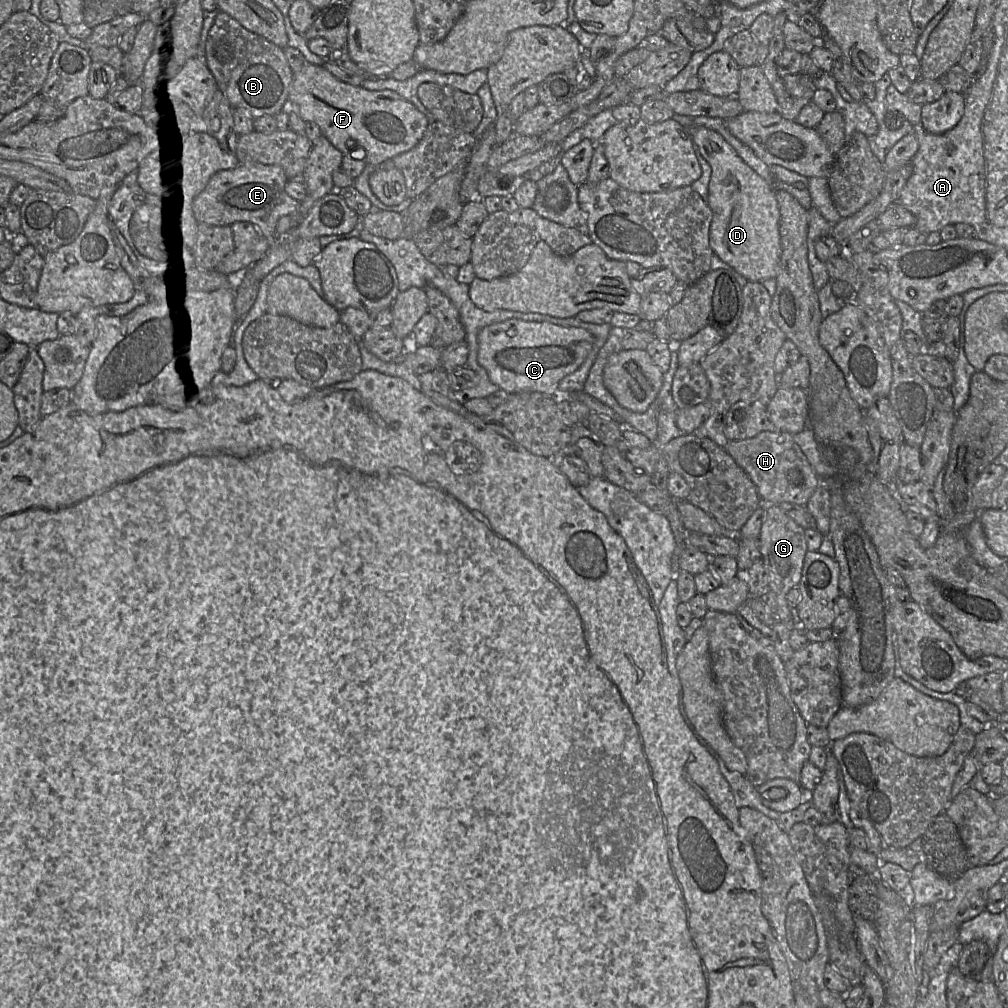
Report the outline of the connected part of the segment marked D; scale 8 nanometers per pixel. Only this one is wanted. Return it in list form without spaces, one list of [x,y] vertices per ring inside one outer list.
[[[703,126],[689,129],[694,144],[712,169],[708,205],[712,212],[709,243],[713,253],[748,281],[775,279],[781,256],[776,190],[738,156],[721,134]]]

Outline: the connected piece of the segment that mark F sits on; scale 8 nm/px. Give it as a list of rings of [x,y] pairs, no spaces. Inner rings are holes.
[[[308,63],[293,75],[286,109],[297,112],[305,122],[316,123],[322,135],[342,154],[351,153],[351,157],[362,157],[361,150],[364,150],[367,164],[377,166],[369,177],[369,185],[382,203],[396,206],[407,198],[404,175],[394,165],[392,158],[412,149],[429,125],[427,117],[412,103],[393,90],[370,91],[361,86],[350,85],[336,78],[324,67]]]

